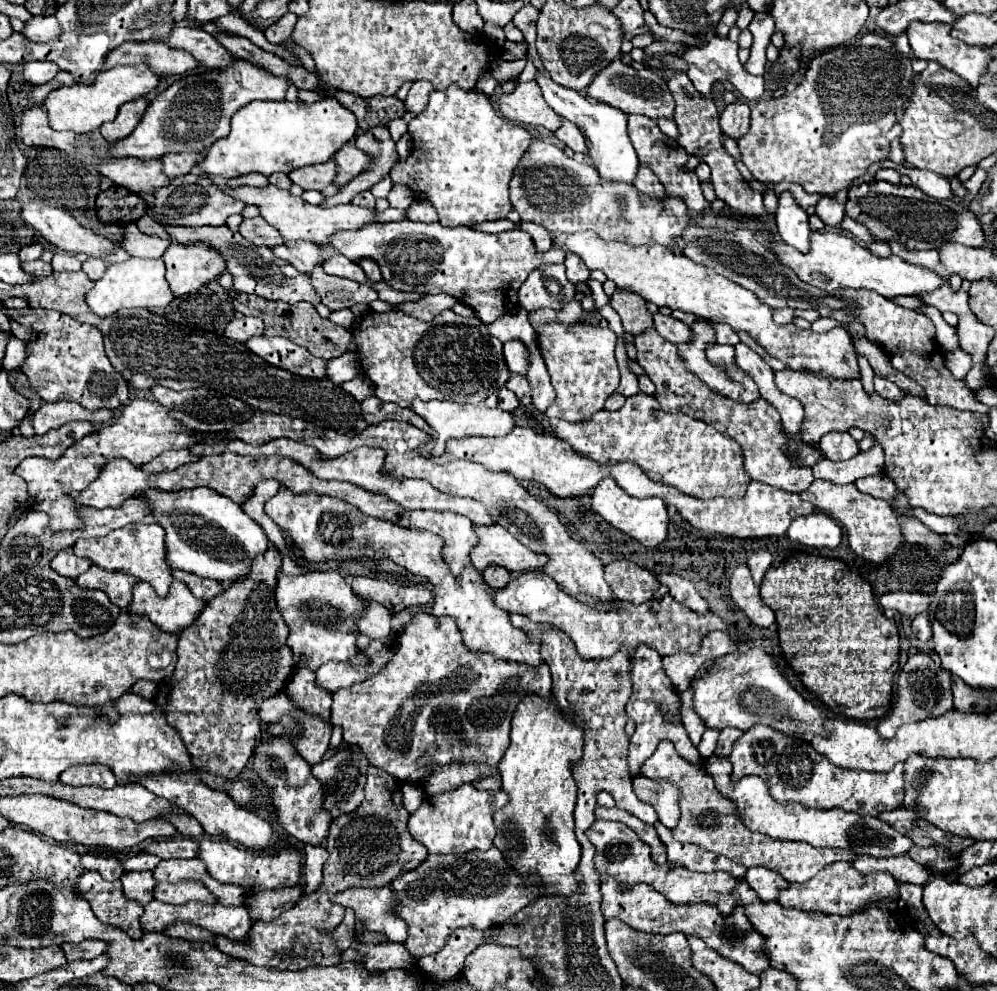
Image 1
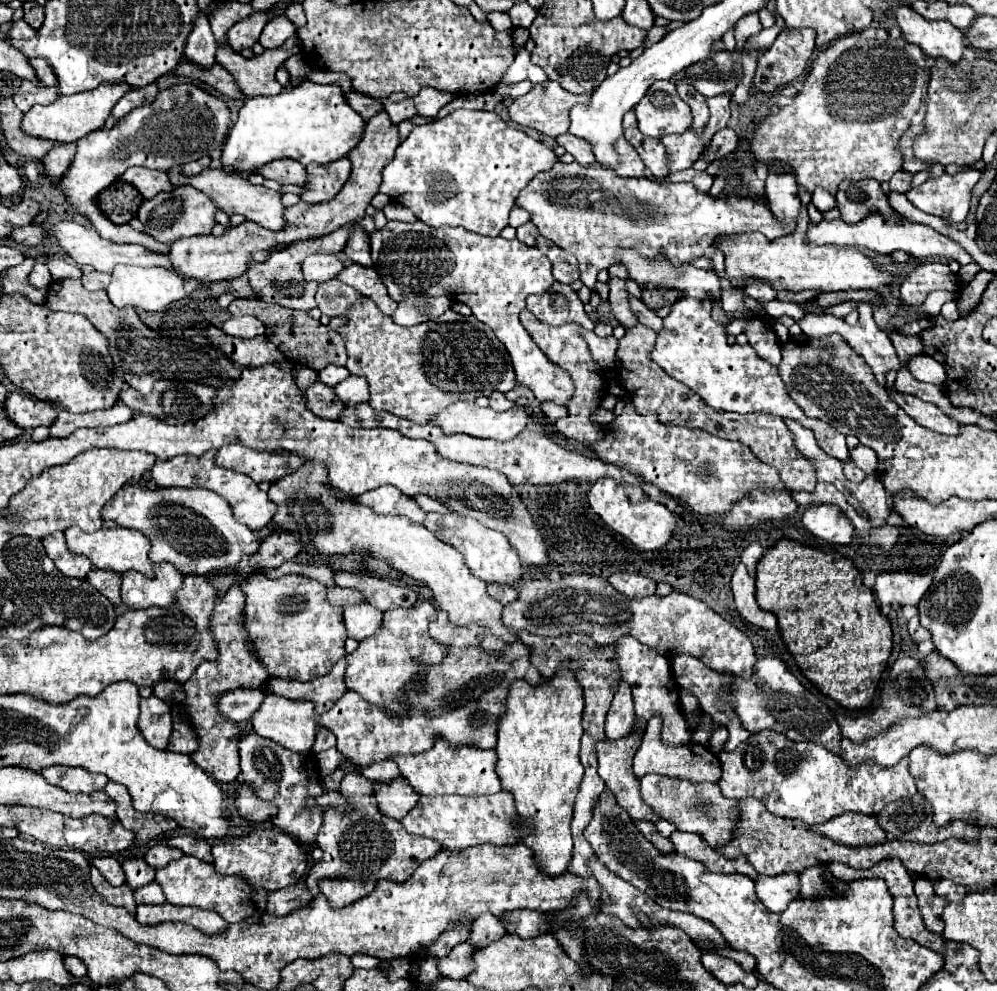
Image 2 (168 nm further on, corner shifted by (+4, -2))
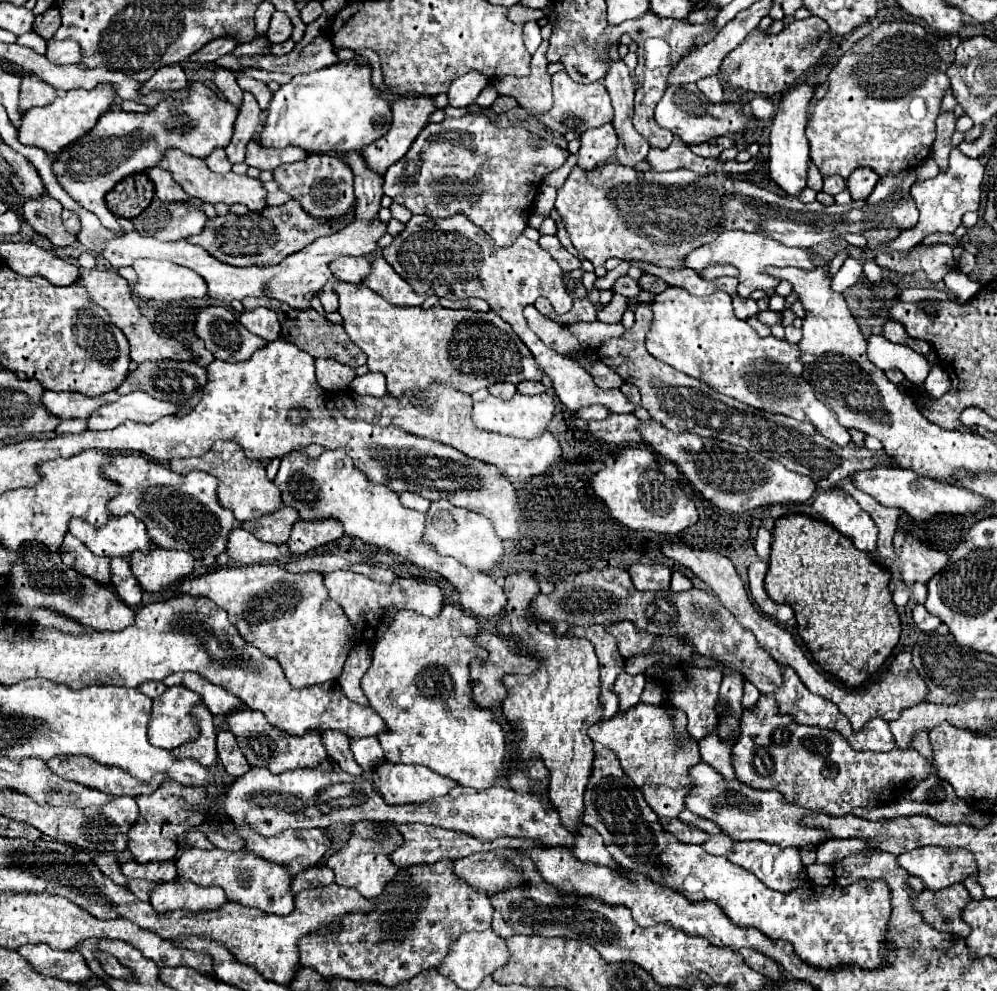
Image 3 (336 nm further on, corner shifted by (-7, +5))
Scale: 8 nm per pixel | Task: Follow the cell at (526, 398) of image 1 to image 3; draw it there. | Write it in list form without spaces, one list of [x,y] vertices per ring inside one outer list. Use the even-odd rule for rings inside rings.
[[[524,381],[524,383],[520,383],[518,385],[518,393],[522,393],[522,395],[540,395],[540,393],[544,393],[546,391],[546,387],[544,387],[544,383],[532,383],[532,381]]]

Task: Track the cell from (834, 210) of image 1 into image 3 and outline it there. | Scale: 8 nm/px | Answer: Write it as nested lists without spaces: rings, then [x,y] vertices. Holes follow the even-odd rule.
[[[832,175],[832,177],[826,177],[824,179],[824,191],[830,193],[830,195],[838,195],[840,191],[846,189],[846,181],[838,175]]]

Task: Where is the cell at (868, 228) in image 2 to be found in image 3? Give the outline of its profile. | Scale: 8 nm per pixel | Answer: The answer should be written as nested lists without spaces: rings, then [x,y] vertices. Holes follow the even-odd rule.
[[[604,163],[590,171],[582,167],[574,167],[566,177],[564,185],[558,187],[556,211],[562,219],[562,225],[574,245],[574,249],[586,257],[592,265],[604,265],[610,257],[620,257],[624,261],[648,261],[660,267],[682,269],[686,257],[700,245],[716,239],[720,231],[726,229],[746,229],[760,231],[766,237],[772,237],[786,247],[814,247],[822,241],[832,241],[844,237],[848,233],[864,235],[870,229],[890,229],[894,227],[898,233],[904,233],[918,223],[918,207],[910,195],[910,187],[914,185],[914,171],[900,171],[900,175],[880,177],[872,195],[864,201],[852,201],[850,205],[822,205],[802,203],[798,197],[780,197],[768,189],[762,189],[748,181],[732,179],[724,173],[708,173],[696,175],[688,169],[676,171],[636,171],[632,167],[622,167],[618,163]]]

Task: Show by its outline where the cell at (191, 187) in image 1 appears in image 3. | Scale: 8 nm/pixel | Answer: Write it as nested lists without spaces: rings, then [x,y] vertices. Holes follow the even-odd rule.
[[[154,199],[144,213],[134,217],[134,227],[140,235],[150,235],[160,241],[178,241],[188,235],[196,235],[204,229],[208,217],[202,211],[204,203],[200,199],[164,203]]]

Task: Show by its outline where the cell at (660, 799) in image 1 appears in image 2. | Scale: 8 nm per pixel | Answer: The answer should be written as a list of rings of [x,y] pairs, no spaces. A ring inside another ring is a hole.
[[[645,774],[641,778],[641,796],[667,822],[673,822],[677,830],[701,834],[711,848],[725,846],[725,842],[733,838],[733,822],[737,822],[737,800],[725,798],[717,782],[693,786],[693,782],[685,782],[681,778]]]

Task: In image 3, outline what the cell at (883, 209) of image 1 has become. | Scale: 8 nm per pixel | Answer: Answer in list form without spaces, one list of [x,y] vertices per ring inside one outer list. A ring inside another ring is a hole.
[[[856,169],[856,171],[852,171],[852,175],[846,181],[852,199],[854,201],[866,199],[874,191],[874,185],[876,185],[878,179],[880,177],[872,169]]]

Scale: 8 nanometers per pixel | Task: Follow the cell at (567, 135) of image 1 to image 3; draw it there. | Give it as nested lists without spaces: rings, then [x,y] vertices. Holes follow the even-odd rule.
[[[612,123],[604,127],[594,127],[580,135],[580,151],[578,151],[578,165],[584,169],[592,169],[600,163],[606,163],[618,145],[618,137],[614,133]]]

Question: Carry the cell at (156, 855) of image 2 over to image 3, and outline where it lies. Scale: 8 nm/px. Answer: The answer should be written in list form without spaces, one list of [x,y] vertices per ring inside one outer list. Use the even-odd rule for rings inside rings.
[[[190,831],[186,835],[186,845],[188,847],[198,847],[198,849],[212,849],[212,843],[208,843],[206,835],[200,831]]]

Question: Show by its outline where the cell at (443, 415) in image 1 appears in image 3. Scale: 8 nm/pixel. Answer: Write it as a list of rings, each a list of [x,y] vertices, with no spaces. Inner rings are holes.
[[[516,393],[514,399],[510,401],[488,397],[484,401],[476,401],[472,409],[472,419],[478,429],[494,431],[500,435],[510,435],[510,437],[520,437],[520,439],[534,439],[536,435],[546,431],[552,415],[554,415],[554,397],[548,393],[534,395],[534,397]]]

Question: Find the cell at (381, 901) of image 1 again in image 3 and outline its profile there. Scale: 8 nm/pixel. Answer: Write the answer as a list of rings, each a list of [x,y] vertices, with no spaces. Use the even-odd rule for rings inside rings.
[[[356,823],[348,843],[340,851],[330,855],[326,861],[326,865],[334,871],[338,885],[352,887],[366,899],[374,899],[376,895],[380,895],[380,891],[384,889],[384,883],[392,881],[392,877],[398,871],[398,867],[388,859],[388,851],[392,851],[392,847],[400,843],[400,835],[396,835],[396,831],[376,833],[372,831],[372,827],[374,827],[372,823]]]

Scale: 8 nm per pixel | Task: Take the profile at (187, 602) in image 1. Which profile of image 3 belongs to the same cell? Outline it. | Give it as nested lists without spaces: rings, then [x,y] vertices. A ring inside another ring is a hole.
[[[152,547],[150,555],[138,553],[130,559],[140,587],[148,593],[162,593],[192,573],[194,559],[186,551]]]

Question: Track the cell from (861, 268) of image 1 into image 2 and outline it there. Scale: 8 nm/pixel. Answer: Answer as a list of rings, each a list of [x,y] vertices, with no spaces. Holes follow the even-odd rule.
[[[799,218],[797,232],[777,238],[775,242],[767,242],[763,234],[731,234],[725,238],[717,238],[713,246],[725,254],[725,272],[735,290],[741,292],[741,278],[761,278],[761,282],[769,282],[777,290],[821,290],[821,292],[837,292],[837,290],[875,290],[893,280],[891,274],[883,272],[877,264],[871,262],[865,254],[853,248],[841,246],[809,246],[805,242],[809,218]]]

